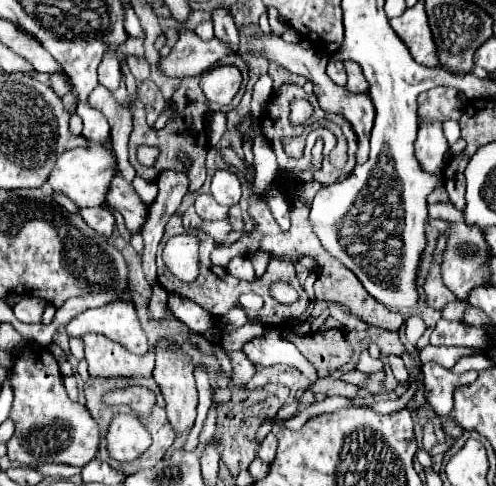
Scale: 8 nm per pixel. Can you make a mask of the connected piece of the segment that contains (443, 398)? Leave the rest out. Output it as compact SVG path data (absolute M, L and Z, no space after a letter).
M426 364L426 366L422 366L422 370L424 370L424 386L426 386L424 396L439 415L444 433L451 438L460 437L464 430L449 419L454 405L454 390L458 386L470 385L475 382L478 378L478 372L468 371L458 376L447 372L448 369L442 368L438 364Z

